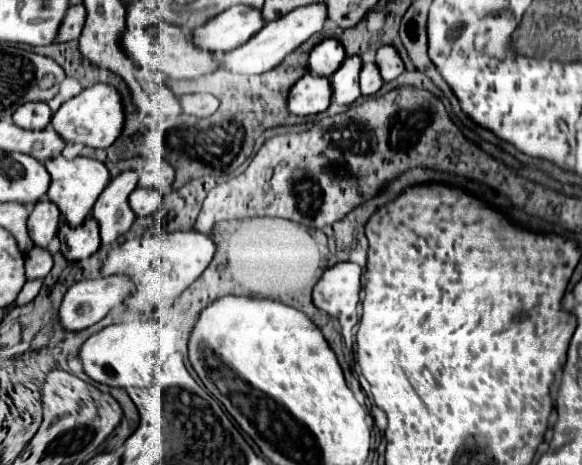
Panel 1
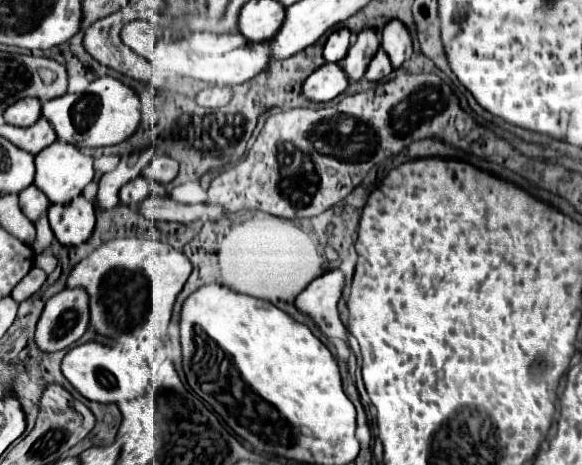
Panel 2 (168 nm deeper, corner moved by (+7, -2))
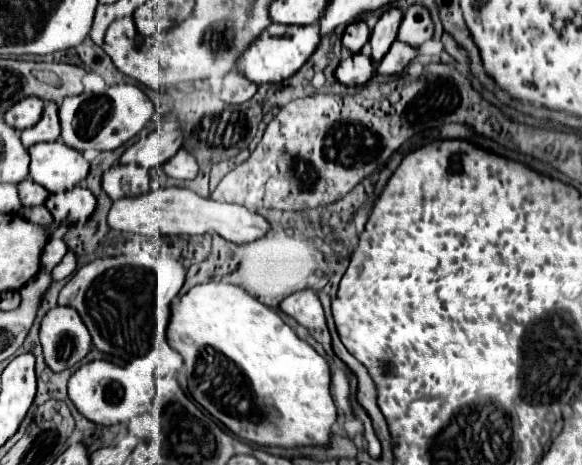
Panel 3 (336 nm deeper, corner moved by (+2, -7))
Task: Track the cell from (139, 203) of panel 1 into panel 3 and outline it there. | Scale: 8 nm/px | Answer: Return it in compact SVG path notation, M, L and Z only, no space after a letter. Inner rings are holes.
M113 164L103 174L101 186L111 200L139 196L149 190L149 174L137 164Z

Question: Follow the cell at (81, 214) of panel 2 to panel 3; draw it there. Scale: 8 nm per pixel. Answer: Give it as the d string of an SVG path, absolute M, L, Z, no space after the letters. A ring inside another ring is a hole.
M81 186L71 190L49 194L45 200L45 208L53 214L55 220L63 220L65 224L77 224L87 220L95 210L95 196Z

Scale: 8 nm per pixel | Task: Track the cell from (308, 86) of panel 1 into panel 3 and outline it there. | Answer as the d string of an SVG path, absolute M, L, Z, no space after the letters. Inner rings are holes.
M357 52L351 58L343 60L339 64L339 68L337 68L337 78L347 86L367 84L373 74L375 74L373 60L369 56L365 56L365 54L361 54L361 52Z

